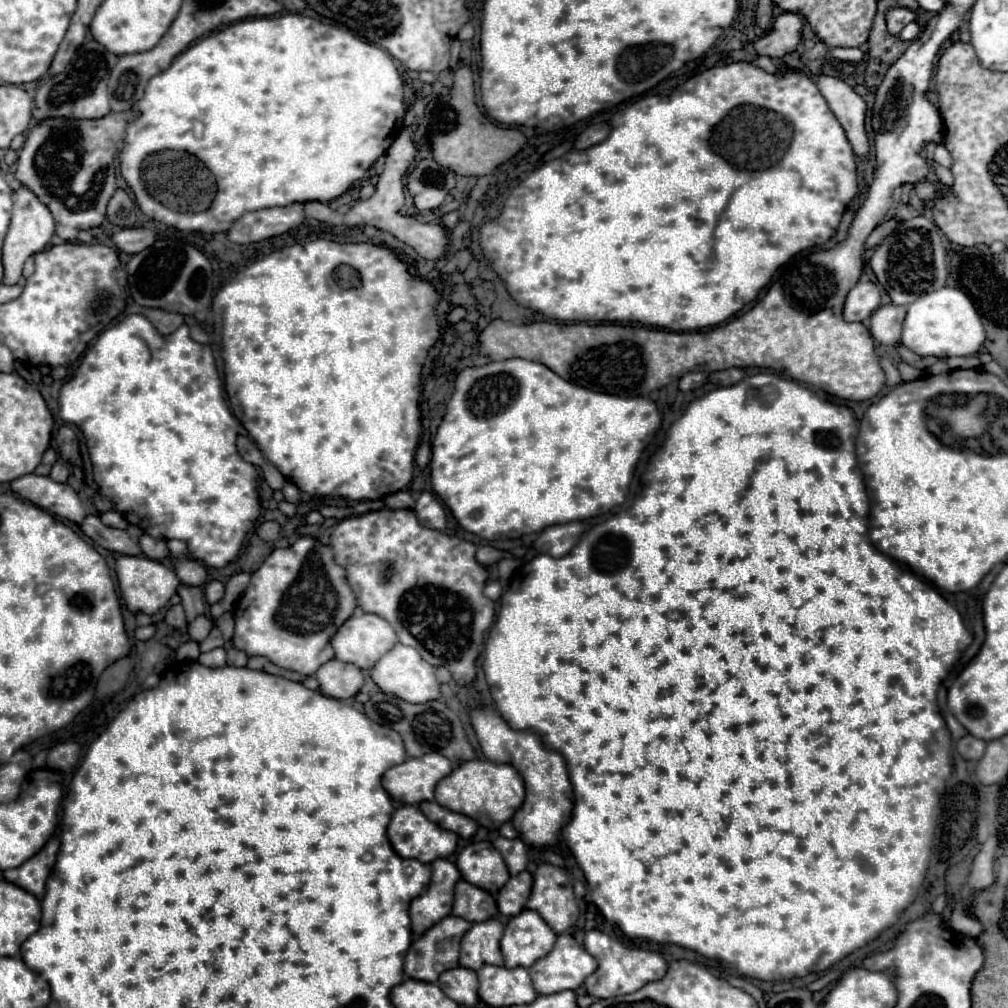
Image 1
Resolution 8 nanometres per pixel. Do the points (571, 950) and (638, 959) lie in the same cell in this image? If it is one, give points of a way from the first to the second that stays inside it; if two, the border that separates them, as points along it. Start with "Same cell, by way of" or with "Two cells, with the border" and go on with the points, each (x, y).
Two cells, with the border (581, 941), (586, 952), (591, 954), (598, 963), (597, 970), (590, 974), (589, 978), (586, 978), (583, 988)

